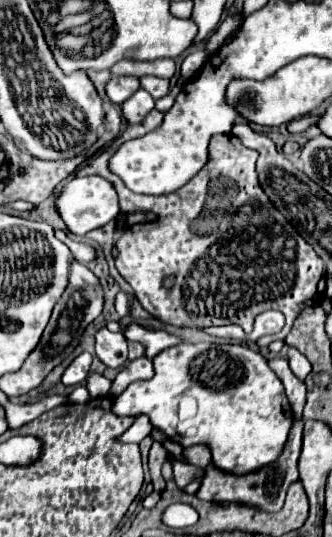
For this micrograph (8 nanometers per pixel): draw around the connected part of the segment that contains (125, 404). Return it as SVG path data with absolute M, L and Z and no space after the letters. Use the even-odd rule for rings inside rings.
M181 342L179 346L171 346L159 352L153 358L153 366L155 376L151 380L131 384L121 396L113 400L115 414L131 416L131 410L143 410L155 428L159 428L171 440L179 442L183 448L199 442L207 444L213 454L213 464L225 472L249 474L281 456L281 448L289 438L293 414L281 380L271 372L271 368L267 368L267 360L259 352L239 344Z

